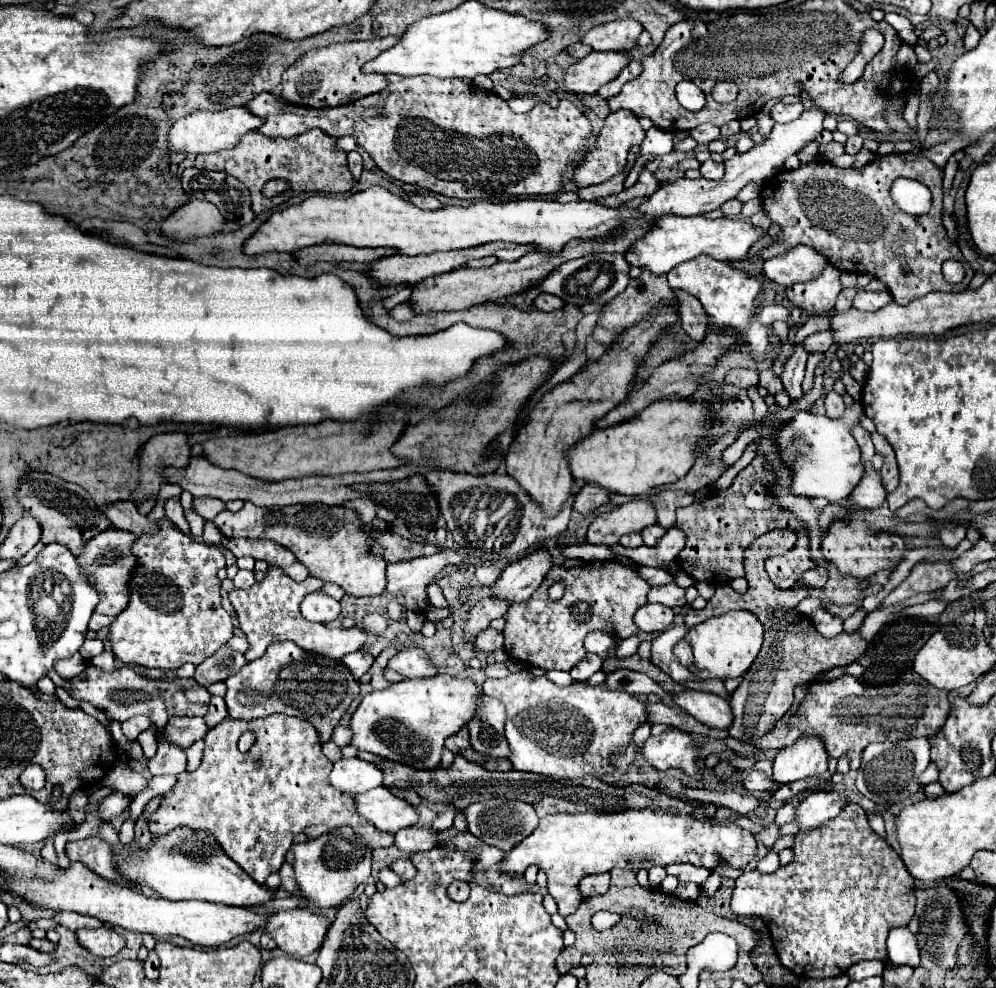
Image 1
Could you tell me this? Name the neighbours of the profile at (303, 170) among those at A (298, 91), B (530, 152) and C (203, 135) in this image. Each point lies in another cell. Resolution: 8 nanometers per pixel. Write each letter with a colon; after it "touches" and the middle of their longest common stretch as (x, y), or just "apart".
A: apart
B: touches (297, 134)
C: touches (227, 148)

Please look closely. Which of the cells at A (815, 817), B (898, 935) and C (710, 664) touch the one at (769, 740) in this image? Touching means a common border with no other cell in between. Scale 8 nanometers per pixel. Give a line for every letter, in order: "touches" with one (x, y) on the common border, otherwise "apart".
A: apart
B: apart
C: apart

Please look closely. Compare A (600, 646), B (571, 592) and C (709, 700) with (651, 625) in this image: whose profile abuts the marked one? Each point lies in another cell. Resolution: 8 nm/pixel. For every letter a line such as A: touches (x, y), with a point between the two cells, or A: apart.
A: apart
B: touches (634, 613)
C: apart

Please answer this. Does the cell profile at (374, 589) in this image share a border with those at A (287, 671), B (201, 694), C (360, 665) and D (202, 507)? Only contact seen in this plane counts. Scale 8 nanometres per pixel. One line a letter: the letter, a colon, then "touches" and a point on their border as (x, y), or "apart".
A: apart
B: apart
C: apart
D: touches (217, 514)

